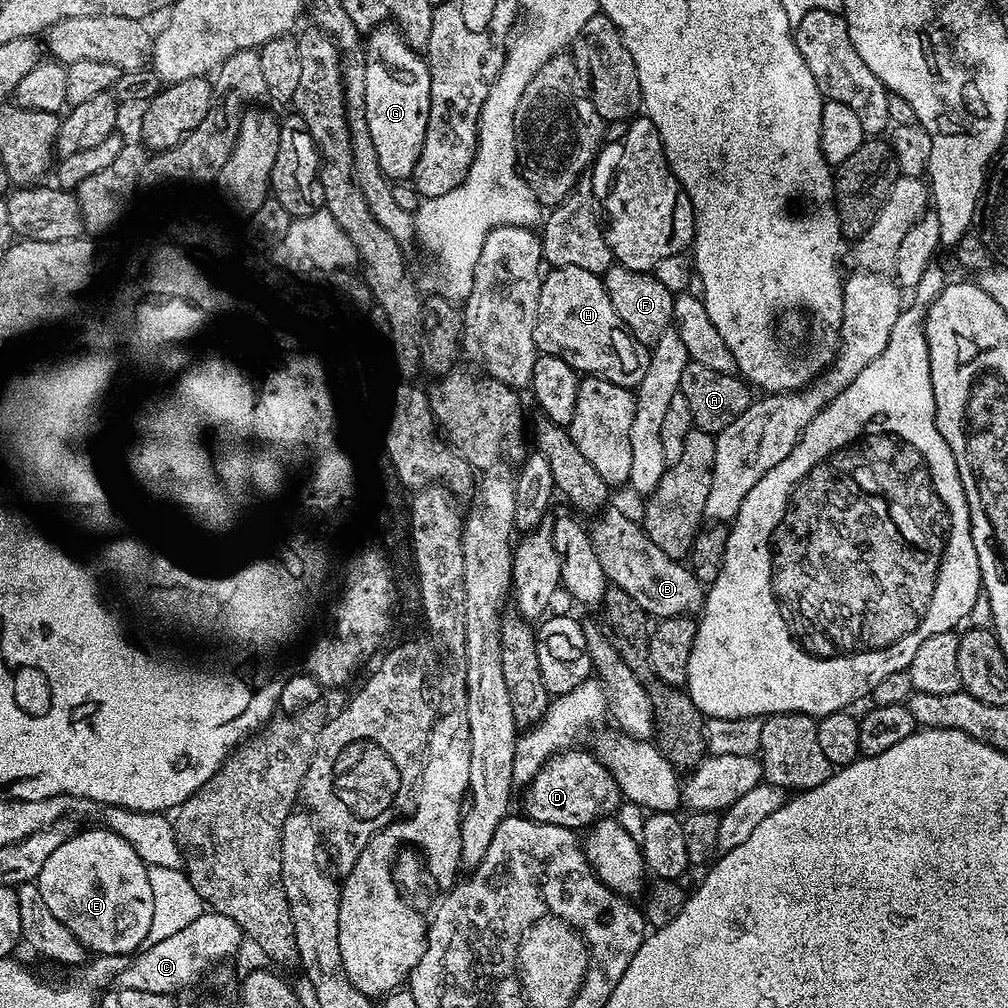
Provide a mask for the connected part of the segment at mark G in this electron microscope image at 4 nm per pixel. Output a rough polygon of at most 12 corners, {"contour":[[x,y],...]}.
{"contour":[[399,28],[366,38],[366,126],[378,166],[411,181],[430,70]]}

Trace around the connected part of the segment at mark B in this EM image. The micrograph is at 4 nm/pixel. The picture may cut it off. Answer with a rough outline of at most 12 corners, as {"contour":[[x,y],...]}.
{"contour":[[637,521],[590,528],[602,570],[649,617],[692,616],[706,592]]}

